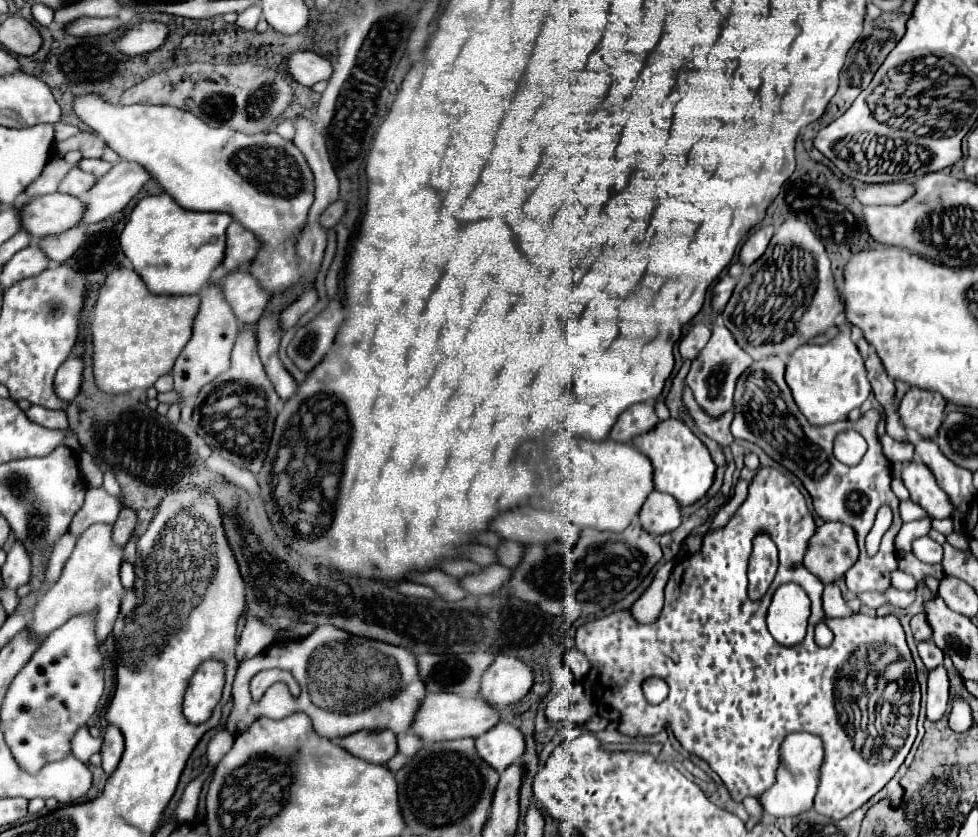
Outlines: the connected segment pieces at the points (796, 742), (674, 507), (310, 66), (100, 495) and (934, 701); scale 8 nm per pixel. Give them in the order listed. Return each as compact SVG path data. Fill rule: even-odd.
M808 732L790 734L782 742L782 764L776 774L776 782L770 790L760 796L762 808L766 814L772 816L798 816L798 812L808 812L814 806L814 794L818 786L818 768L822 764L824 750L818 736ZM782 788L784 788L784 814L782 814Z
M650 492L650 496L644 500L640 512L638 512L640 526L654 534L666 534L680 526L680 508L678 502L672 496L666 496L662 492Z
M298 50L286 58L286 70L298 84L314 86L316 82L330 78L332 64L314 52Z
M88 488L86 492L86 502L84 506L76 512L68 532L72 536L80 536L90 524L114 524L118 518L122 504L118 498L110 496L104 488Z
M938 666L930 670L930 676L928 676L928 700L926 700L928 720L932 722L940 720L948 708L948 702L950 702L950 696L948 696L946 668Z

